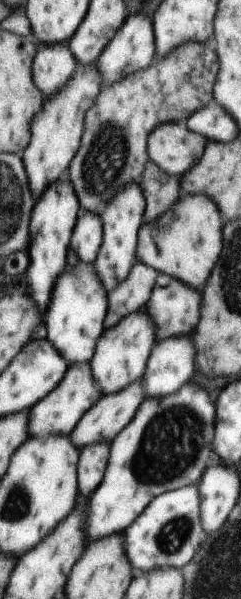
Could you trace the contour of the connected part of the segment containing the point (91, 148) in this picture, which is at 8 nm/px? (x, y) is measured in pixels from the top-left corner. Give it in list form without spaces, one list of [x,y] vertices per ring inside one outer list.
[[[212,42],[208,44],[185,44],[167,54],[164,58],[155,58],[152,65],[144,70],[140,70],[134,74],[128,75],[120,82],[114,84],[106,84],[100,87],[100,93],[95,103],[91,106],[92,113],[88,113],[88,133],[84,133],[84,145],[80,145],[80,153],[76,153],[76,161],[71,161],[70,167],[65,172],[65,177],[70,181],[72,189],[76,189],[76,197],[80,197],[80,211],[90,211],[98,215],[100,221],[102,213],[106,206],[116,195],[129,184],[138,184],[142,180],[143,170],[146,168],[147,162],[147,137],[152,131],[163,124],[183,123],[192,113],[208,106],[214,102],[214,84],[215,77],[218,75],[219,63],[216,58],[214,46]]]

